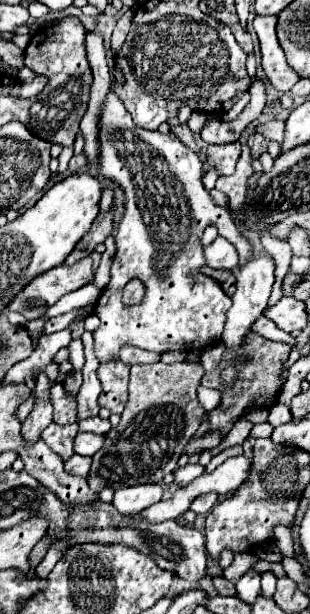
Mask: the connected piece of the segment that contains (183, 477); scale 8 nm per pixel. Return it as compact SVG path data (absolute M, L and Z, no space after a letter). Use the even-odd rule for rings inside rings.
M186 465L186 467L180 467L180 469L176 469L174 471L174 475L176 475L176 485L188 485L194 477L198 477L198 475L202 475L204 473L205 468L202 465Z

